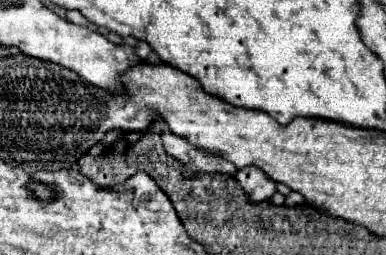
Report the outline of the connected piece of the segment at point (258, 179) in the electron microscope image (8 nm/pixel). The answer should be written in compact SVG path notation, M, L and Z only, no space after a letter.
M244 167L236 173L236 179L240 181L242 189L246 191L248 199L252 203L268 201L276 193L276 183L270 181L258 167Z

